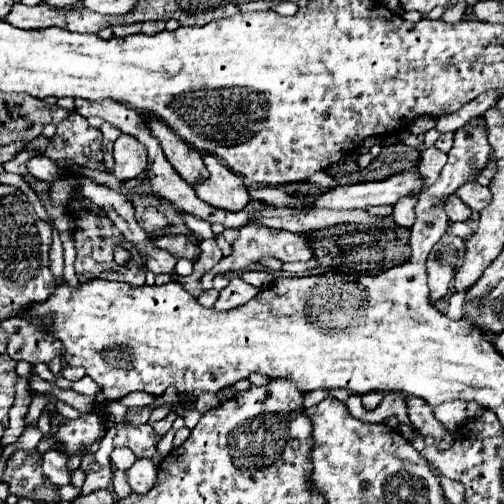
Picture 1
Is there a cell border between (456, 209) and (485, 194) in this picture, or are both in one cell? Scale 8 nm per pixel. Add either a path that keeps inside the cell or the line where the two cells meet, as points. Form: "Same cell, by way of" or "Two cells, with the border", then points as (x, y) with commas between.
Two cells, with the border (456, 194), (459, 196), (459, 199), (462, 199), (465, 202), (465, 205), (468, 205), (474, 212)

